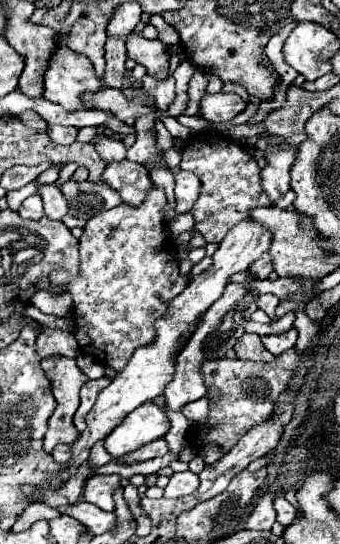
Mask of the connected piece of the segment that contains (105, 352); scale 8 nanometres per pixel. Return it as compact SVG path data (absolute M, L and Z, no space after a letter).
M152 185L142 205L132 207L122 203L110 211L98 213L84 225L84 235L80 237L80 275L68 277L64 271L52 271L52 279L56 283L62 283L74 299L74 337L78 341L78 347L114 371L124 369L138 347L150 345L156 339L154 321L164 317L168 301L182 293L190 281L188 275L180 273L176 249L166 241L166 223L162 219L164 207L164 189Z

